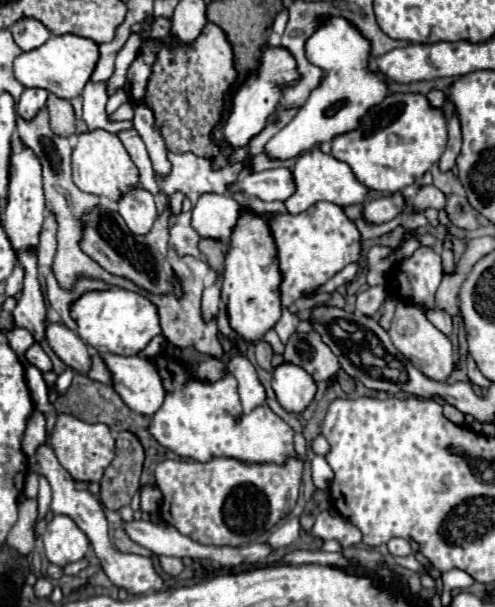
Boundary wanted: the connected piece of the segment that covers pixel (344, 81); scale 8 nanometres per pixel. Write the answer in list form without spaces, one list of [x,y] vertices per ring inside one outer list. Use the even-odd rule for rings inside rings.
[[[320,16],[316,30],[306,40],[306,58],[322,68],[324,76],[320,84],[310,92],[306,104],[298,110],[290,124],[286,124],[276,136],[266,144],[266,154],[270,160],[292,160],[304,150],[312,150],[322,142],[330,142],[336,136],[348,134],[360,126],[364,114],[380,104],[388,96],[388,80],[378,72],[370,70],[370,50],[372,44],[362,36],[362,32],[344,16]],[[330,108],[338,110],[326,114]]]

